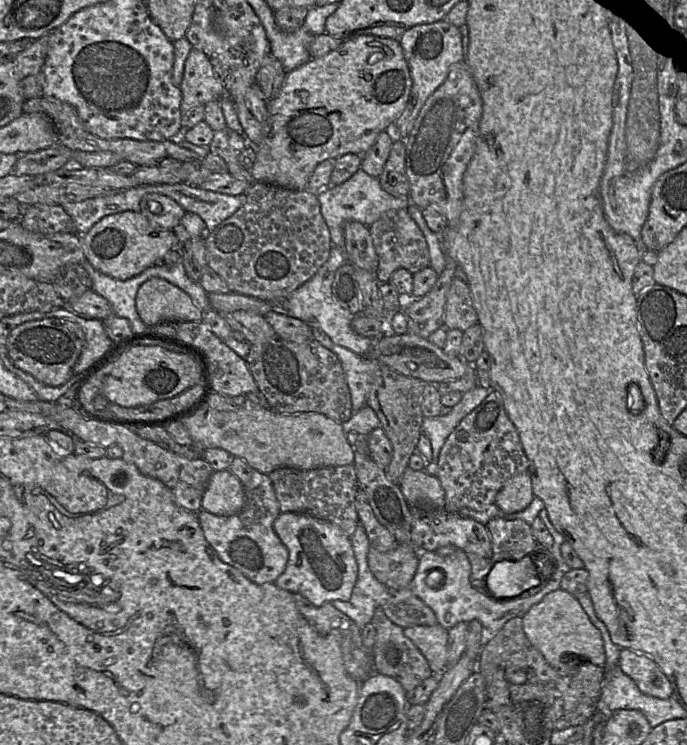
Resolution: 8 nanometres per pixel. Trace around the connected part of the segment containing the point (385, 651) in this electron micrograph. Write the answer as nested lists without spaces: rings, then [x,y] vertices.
[[[381,608],[375,610],[370,623],[376,630],[375,643],[372,648],[374,673],[393,678],[406,693],[414,690],[433,674],[425,657],[415,644],[404,635],[403,628],[392,623]]]

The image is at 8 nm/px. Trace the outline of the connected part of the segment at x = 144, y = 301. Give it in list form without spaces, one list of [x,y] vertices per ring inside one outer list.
[[[159,277],[150,278],[140,286],[136,310],[148,327],[162,322],[199,322],[204,316],[187,293]]]

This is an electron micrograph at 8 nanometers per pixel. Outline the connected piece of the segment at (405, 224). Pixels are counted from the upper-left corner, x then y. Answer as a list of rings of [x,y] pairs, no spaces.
[[[407,209],[385,212],[369,227],[369,230],[378,256],[379,262],[375,275],[380,284],[388,283],[392,274],[398,269],[406,269],[414,275],[430,266],[430,253],[426,239]]]

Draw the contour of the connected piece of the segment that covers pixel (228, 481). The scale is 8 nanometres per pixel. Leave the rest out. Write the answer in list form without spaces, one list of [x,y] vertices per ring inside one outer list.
[[[229,470],[213,472],[204,491],[201,509],[218,516],[237,514],[245,505],[244,485]]]

